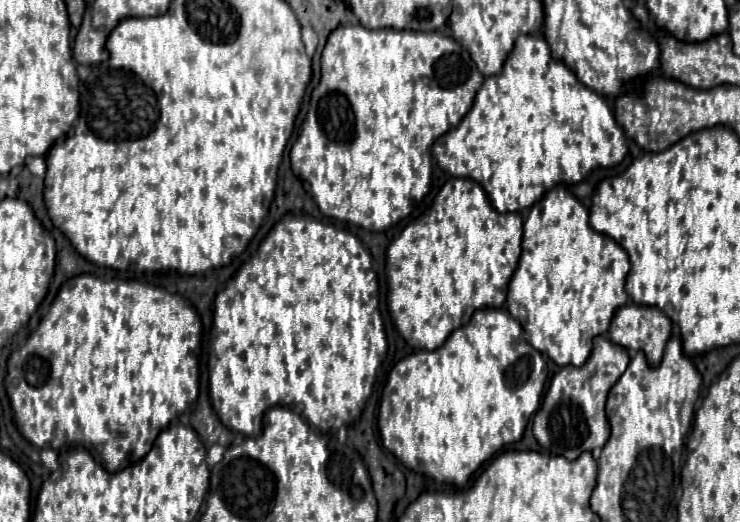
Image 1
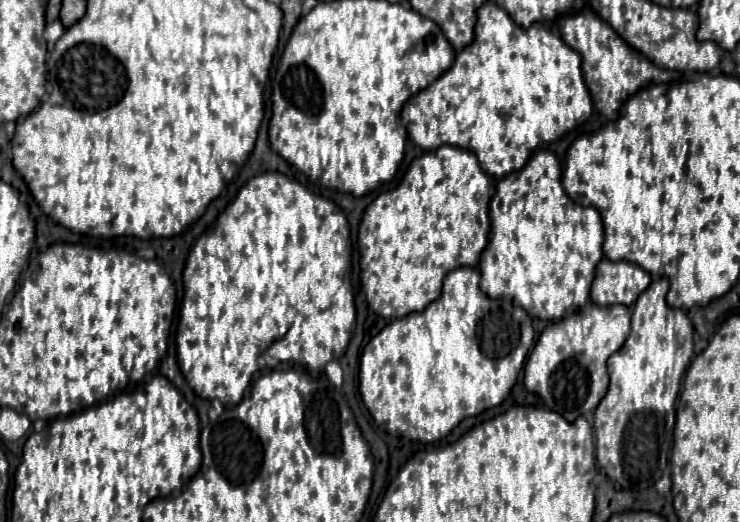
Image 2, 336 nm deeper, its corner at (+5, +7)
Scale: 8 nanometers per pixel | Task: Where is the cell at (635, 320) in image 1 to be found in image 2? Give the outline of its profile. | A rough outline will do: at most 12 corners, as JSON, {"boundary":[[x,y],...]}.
{"boundary":[[629,261],[597,263],[591,301],[633,305],[651,275]]}

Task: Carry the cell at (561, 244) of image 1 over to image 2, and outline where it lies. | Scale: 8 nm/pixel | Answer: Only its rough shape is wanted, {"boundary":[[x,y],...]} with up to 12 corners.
{"boundary":[[537,149],[495,183],[481,289],[545,321],[589,301],[603,221]]}

